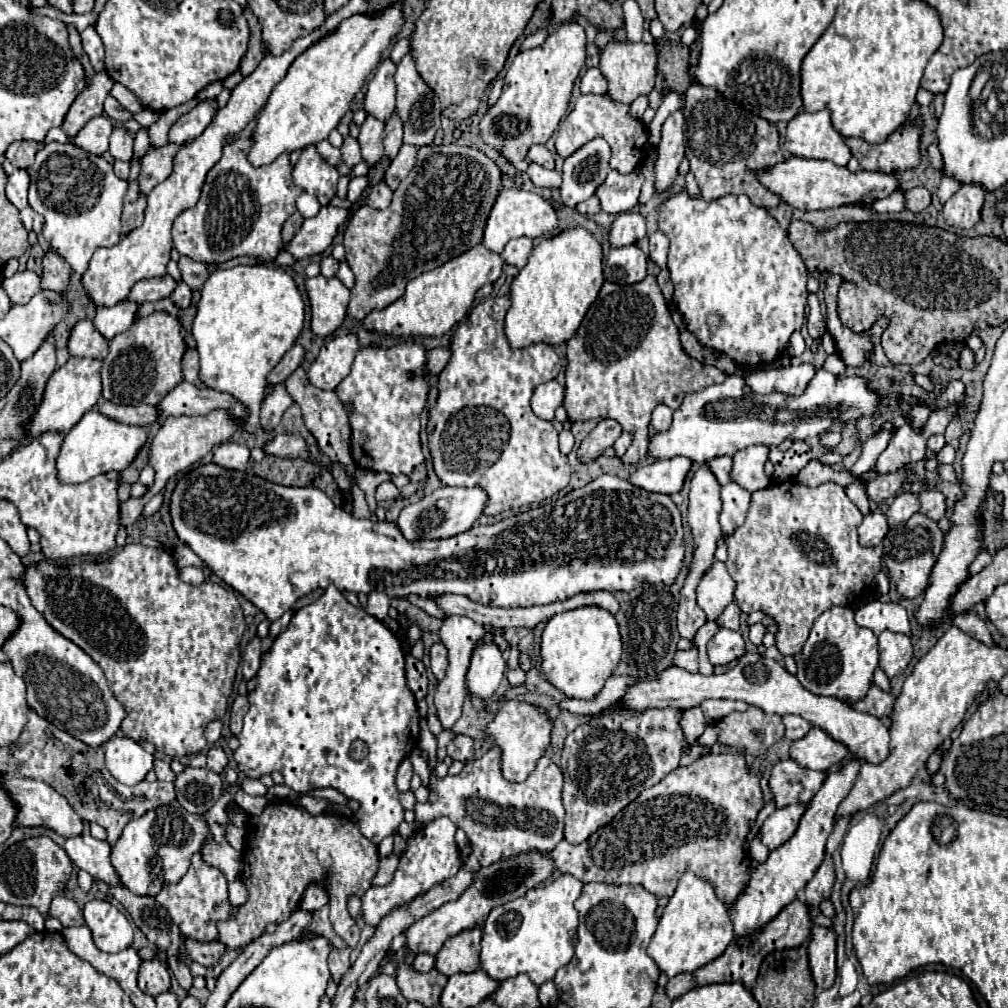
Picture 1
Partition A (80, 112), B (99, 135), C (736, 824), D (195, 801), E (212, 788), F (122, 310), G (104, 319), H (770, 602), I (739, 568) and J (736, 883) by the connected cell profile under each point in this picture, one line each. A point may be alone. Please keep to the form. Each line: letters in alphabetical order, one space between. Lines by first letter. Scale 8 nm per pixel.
A
B
C J
D E
F G
H I

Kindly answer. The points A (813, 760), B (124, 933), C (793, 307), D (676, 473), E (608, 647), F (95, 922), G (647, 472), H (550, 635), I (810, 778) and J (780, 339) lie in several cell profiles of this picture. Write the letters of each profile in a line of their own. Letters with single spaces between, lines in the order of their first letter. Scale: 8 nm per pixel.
A
B F
C J
D G
E H
I

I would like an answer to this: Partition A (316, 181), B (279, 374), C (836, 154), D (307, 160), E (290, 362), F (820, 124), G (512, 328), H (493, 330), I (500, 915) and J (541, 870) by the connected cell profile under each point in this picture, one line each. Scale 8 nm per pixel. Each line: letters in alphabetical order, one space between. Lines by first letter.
A D
B E
C F
G
H
I
J

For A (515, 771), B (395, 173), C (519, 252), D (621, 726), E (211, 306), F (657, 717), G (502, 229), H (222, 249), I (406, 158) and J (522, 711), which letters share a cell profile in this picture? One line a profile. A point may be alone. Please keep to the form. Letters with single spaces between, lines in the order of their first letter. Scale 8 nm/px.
A J
B I
C
D F
E
G
H

